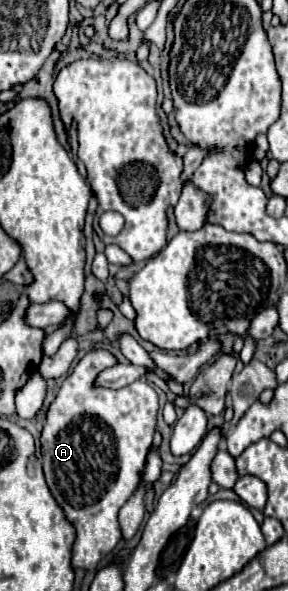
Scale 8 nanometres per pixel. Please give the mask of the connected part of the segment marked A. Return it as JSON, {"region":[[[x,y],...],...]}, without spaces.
{"region":[[[107,350],[87,352],[61,384],[53,404],[49,406],[47,422],[41,434],[41,452],[43,452],[41,462],[43,462],[47,486],[55,502],[61,506],[65,518],[77,530],[77,538],[73,542],[71,566],[83,568],[83,570],[97,570],[99,562],[107,554],[111,554],[121,540],[117,514],[119,514],[119,508],[131,498],[131,494],[141,484],[145,458],[153,442],[157,410],[159,410],[157,392],[147,382],[133,382],[119,390],[93,388],[95,376],[113,364],[115,364],[115,356]]]}

